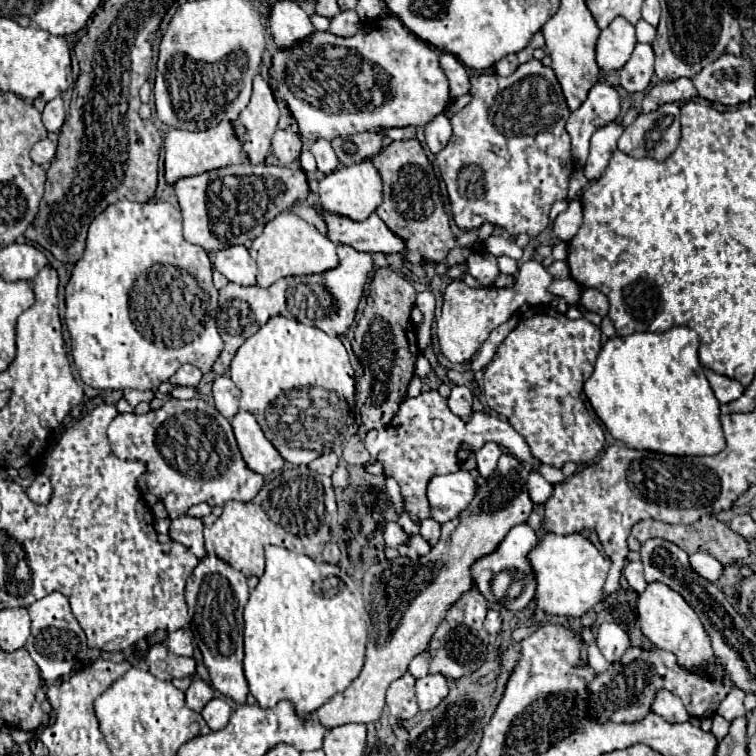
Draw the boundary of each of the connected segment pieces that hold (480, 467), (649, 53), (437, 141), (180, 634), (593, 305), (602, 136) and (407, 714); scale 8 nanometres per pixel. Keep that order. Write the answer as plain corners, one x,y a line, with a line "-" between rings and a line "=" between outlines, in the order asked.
485,443
483,449
479,449
475,453
475,459
477,459
477,471
483,475
483,477
489,477
495,467
497,467
497,461
501,457
501,447
497,443
=
637,43
631,59
619,71
621,87
629,93
645,91
653,75
653,49
647,43
=
443,113
427,123
425,141
431,149
431,153
439,153
449,143
449,137
451,137
451,123
=
179,629
179,631
169,633
169,637
167,637
167,647
169,647
169,651
173,651
175,655
191,657
191,655
193,655
191,633
189,633
187,629
=
585,289
581,301
583,301
583,305
585,305
587,311
593,311
593,313
597,313
601,317
605,317
607,311
609,311
607,297
601,291
597,291
597,289
=
611,123
607,127
601,127
593,137
591,137
591,153
585,163
585,177
589,181
595,181
603,175
613,151
617,149
617,141
623,133
623,127
617,123
=
405,673
403,677
395,679
387,689
387,705
391,709
391,715
395,715
397,719
411,719
419,711
413,685
415,679

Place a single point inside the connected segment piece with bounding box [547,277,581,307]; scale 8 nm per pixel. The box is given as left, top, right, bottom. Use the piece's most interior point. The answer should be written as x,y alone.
567,288

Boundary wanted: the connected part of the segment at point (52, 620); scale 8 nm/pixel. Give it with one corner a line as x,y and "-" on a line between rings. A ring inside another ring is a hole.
51,593
29,605
29,615
31,615
31,635
27,639
25,649
29,651
31,659
39,665
43,679
47,683
55,683
59,677
69,675
73,667
85,659
87,653
85,633
79,627
75,615
71,613
67,597
61,593

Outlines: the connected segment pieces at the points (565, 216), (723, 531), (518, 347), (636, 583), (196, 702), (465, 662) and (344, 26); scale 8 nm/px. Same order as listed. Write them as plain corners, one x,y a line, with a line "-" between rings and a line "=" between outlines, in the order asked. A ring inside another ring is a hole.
573,199
569,203
569,209
565,213
561,213
555,223
553,223
553,233
561,239
561,241
571,241
575,231
579,231
583,223
583,207
579,203
579,199
=
705,515
703,519
691,523
691,525
669,525
669,523
663,523
663,521
639,521
633,529
631,529
631,535
629,535
629,549
631,551
639,551
641,545
653,537
661,537
661,539
667,539
671,543
675,543
677,547
681,547
683,551
687,551
689,555
691,553
697,553
697,551
703,551
703,553
709,553
713,555
717,561
721,561
723,565
729,565
737,559
745,559
749,557
749,547
747,547
747,541
731,531
723,521
719,521
717,517
713,515
=
533,305
525,313
517,327
507,335
507,339
499,345
495,359
485,369
485,399
489,407
507,417
513,429
527,441
535,459
545,465
561,467
567,461
587,463
601,453
605,443
605,433
601,425
591,419
585,401
581,397
583,383
593,371
595,359
601,349
601,331
587,319
571,321
563,313
559,313
551,305
=
627,563
625,569
623,569
623,575
625,579
629,581
629,585
637,591
637,593
643,593
645,587
647,587
647,581
643,577
643,565
641,563
=
195,677
189,685
189,689
185,691
185,703
193,711
201,711
205,707
205,703
209,703
213,697
215,697
213,689
199,677
=
475,589
465,591
447,609
445,619
439,623
439,627
429,639
429,647
427,647
429,673
441,673
447,679
459,679
471,675
483,665
483,659
487,655
487,645
489,645
489,633
483,627
485,615
487,615
487,601
=
341,11
337,17
331,19
329,33
339,37
351,37
359,31
359,17
355,11

